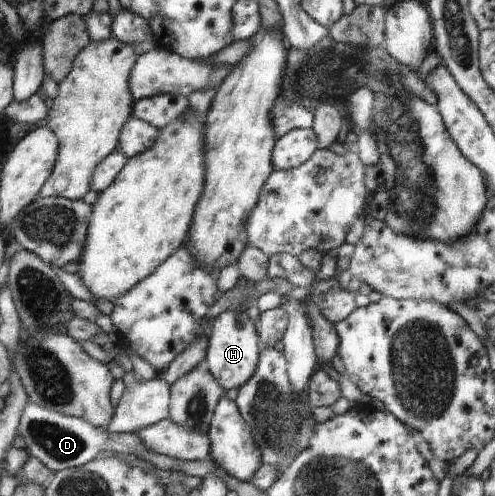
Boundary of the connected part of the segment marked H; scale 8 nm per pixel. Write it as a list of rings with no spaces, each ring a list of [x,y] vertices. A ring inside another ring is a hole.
[[[229,309],[215,318],[208,333],[208,347],[204,365],[225,391],[230,388],[233,390],[241,388],[257,372],[258,358],[261,356],[257,347],[260,339],[255,329],[254,320],[245,311],[239,312]]]

